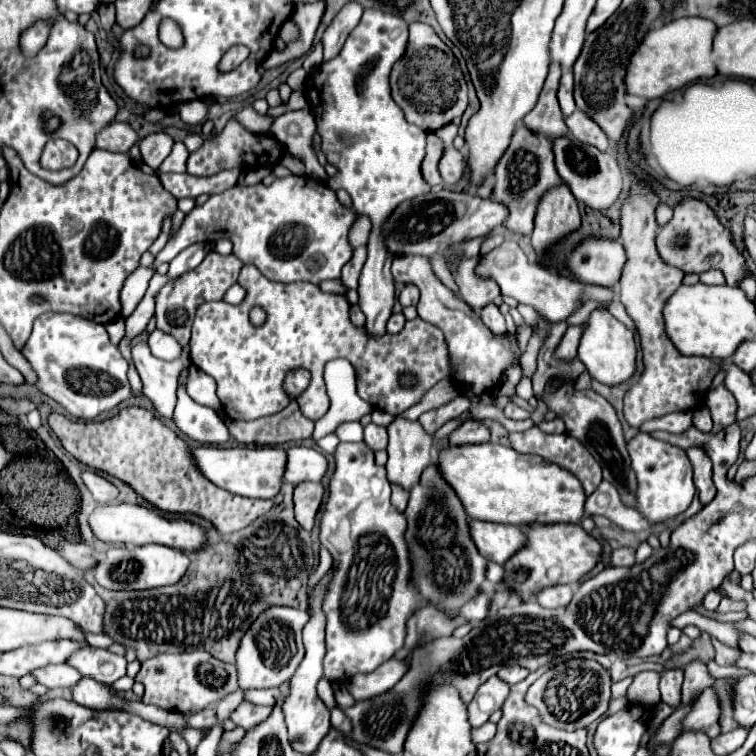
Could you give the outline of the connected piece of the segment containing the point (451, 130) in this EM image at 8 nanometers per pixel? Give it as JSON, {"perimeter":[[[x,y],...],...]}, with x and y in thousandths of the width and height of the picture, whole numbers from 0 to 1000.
{"perimeter":[[[597,161],[597,164],[586,167],[586,169],[581,169],[575,177],[589,188],[589,193],[597,193],[599,190],[599,183],[604,180],[604,172],[607,172],[607,164],[604,161]]]}

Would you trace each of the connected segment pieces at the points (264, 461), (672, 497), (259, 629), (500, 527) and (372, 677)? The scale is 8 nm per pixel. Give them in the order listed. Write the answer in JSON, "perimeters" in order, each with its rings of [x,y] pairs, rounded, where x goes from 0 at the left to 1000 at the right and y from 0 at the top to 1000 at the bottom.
{"perimeters":[[[[261,590],[250,595],[261,622],[279,635],[284,643],[327,656],[327,659],[361,659],[369,651],[372,632],[377,624],[377,595],[374,593],[287,593]]],[[[845,571],[835,582],[829,582],[829,598],[835,603],[835,619],[843,627],[843,667],[840,675],[853,683],[858,696],[869,696],[882,690],[885,685],[906,677],[919,656],[917,622],[906,595],[874,585],[861,574]]],[[[353,804],[345,815],[340,815],[340,820],[329,828],[329,836],[324,836],[324,844],[319,844],[311,868],[316,907],[321,913],[366,910],[390,892],[396,876],[403,868],[398,831],[403,828],[406,820],[409,820],[406,810],[390,804]]],[[[620,688],[620,704],[626,720],[631,720],[631,728],[647,743],[668,746],[689,722],[694,722],[694,706],[684,696]]],[[[517,870],[509,878],[504,878],[496,889],[488,892],[475,892],[459,899],[459,913],[470,926],[483,926],[483,923],[493,923],[499,918],[507,918],[512,913],[517,913],[530,894],[538,889],[538,878],[536,873],[525,873]]]]}

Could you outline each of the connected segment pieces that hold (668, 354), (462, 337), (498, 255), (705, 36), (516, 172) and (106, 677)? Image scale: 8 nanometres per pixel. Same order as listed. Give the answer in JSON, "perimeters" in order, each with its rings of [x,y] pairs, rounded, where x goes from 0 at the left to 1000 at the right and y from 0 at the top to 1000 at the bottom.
{"perimeters":[[[[837,238],[837,251],[821,275],[821,312],[819,320],[829,333],[829,347],[821,362],[821,399],[829,415],[837,421],[851,463],[851,495],[843,508],[827,519],[827,556],[832,563],[845,566],[853,556],[885,548],[885,545],[911,545],[933,534],[935,513],[940,511],[946,495],[954,489],[956,476],[909,474],[903,471],[888,450],[880,444],[877,434],[877,402],[896,384],[903,370],[903,360],[880,349],[866,328],[866,275],[872,262],[858,246]]],[[[522,339],[520,344],[520,370],[530,376],[549,376],[557,384],[557,397],[552,402],[552,413],[562,426],[570,426],[581,431],[589,442],[589,450],[594,455],[597,476],[604,484],[602,503],[610,508],[610,513],[623,513],[628,521],[642,521],[652,516],[660,503],[665,500],[668,487],[676,481],[676,476],[687,474],[687,455],[673,442],[657,444],[647,434],[639,431],[631,413],[620,407],[610,394],[604,394],[591,378],[583,376],[583,370],[575,365],[570,349],[560,339]]],[[[668,317],[663,325],[657,325],[655,331],[649,331],[647,336],[636,336],[634,349],[631,349],[631,365],[655,370],[660,376],[665,392],[676,392],[676,394],[681,394],[689,402],[705,405],[713,415],[718,415],[729,426],[750,423],[750,418],[755,418],[763,407],[769,407],[769,402],[776,394],[790,397],[792,405],[800,407],[803,399],[811,397],[811,389],[813,389],[808,381],[771,376],[771,373],[755,370],[750,365],[739,365],[737,360],[726,360],[718,352],[700,349],[697,339],[687,328],[687,323],[679,320],[679,317]]],[[[896,24],[869,40],[858,40],[832,79],[832,95],[827,98],[829,124],[840,124],[856,132],[877,130],[882,122],[946,101],[948,93],[940,69],[946,42],[948,34],[933,24]]],[[[687,167],[679,175],[673,196],[657,214],[657,222],[652,225],[652,235],[655,235],[655,246],[652,246],[649,262],[657,265],[660,270],[668,270],[673,280],[665,299],[687,312],[700,312],[705,304],[705,288],[708,288],[708,278],[710,278],[716,259],[724,251],[742,243],[742,235],[737,233],[737,225],[731,217],[731,201],[729,201],[726,183],[710,180],[700,169]]],[[[131,857],[104,860],[89,878],[102,884],[110,894],[123,894],[123,899],[136,899],[139,905],[149,905],[165,894],[168,884],[168,873],[163,868],[152,868]]]]}

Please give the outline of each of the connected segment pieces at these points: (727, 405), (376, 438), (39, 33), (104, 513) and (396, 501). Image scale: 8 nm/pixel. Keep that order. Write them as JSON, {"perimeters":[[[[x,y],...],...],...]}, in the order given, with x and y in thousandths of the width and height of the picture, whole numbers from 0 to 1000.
{"perimeters":[[[[956,508],[948,511],[946,516],[938,516],[935,540],[940,542],[940,553],[943,553],[940,571],[951,571],[954,566],[962,566],[962,563],[972,561],[975,532],[972,532],[970,521]]],[[[499,561],[483,563],[483,587],[485,587],[493,598],[509,595],[509,593],[512,593],[512,566],[499,563]]],[[[52,29],[52,32],[44,32],[36,42],[30,42],[28,48],[28,63],[33,71],[44,71],[44,69],[52,69],[57,61],[60,61],[60,53],[62,53],[62,45],[65,45],[65,32],[60,29]]],[[[142,667],[142,669],[128,669],[123,680],[118,683],[118,698],[123,709],[134,717],[160,717],[160,720],[176,720],[176,722],[189,722],[189,720],[218,720],[224,725],[237,725],[245,730],[258,730],[269,725],[271,709],[269,701],[247,688],[221,688],[216,685],[205,672],[194,669],[173,669],[173,667]]],[[[520,640],[520,656],[517,656],[517,667],[528,675],[528,677],[536,677],[538,672],[538,661],[541,661],[541,651],[536,651],[530,643]]]]}

